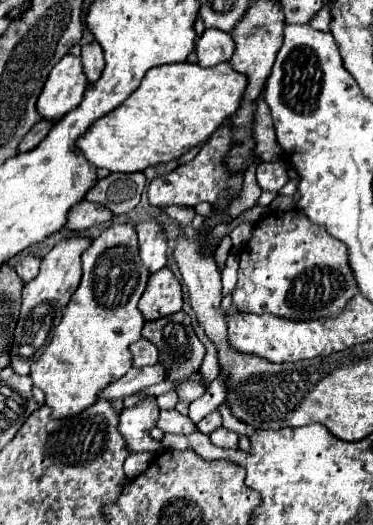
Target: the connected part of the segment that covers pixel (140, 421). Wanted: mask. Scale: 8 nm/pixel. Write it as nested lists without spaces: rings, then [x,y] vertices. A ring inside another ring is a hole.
[[[144,398],[136,406],[122,410],[118,428],[126,438],[130,452],[150,452],[154,456],[164,452],[162,444],[150,436],[150,430],[158,420],[158,410],[156,398]]]

